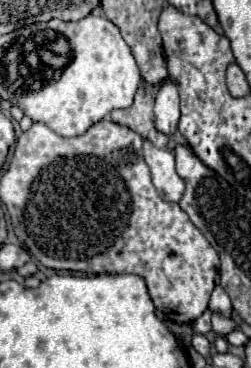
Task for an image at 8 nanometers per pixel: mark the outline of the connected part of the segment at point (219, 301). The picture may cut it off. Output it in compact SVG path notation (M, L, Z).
M216 284L212 296L210 296L210 302L208 302L208 308L210 312L220 312L224 316L230 318L230 312L232 312L232 302L228 298L228 294L224 292L224 288L220 284Z

